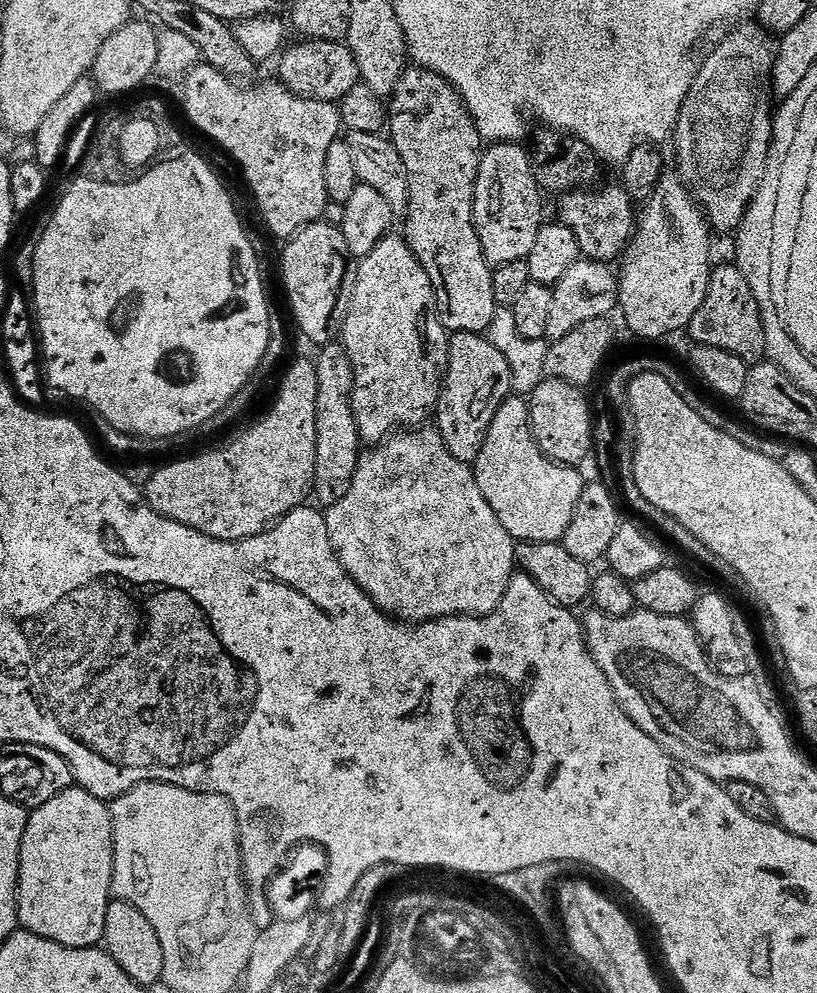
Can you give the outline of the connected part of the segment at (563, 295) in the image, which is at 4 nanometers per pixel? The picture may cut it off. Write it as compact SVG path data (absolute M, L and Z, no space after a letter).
M581 258L570 266L570 270L566 270L566 275L552 288L554 303L550 306L550 318L546 325L549 341L566 338L566 334L582 326L582 322L611 317L612 308L614 312L620 299L620 281L612 268L611 263L602 260Z

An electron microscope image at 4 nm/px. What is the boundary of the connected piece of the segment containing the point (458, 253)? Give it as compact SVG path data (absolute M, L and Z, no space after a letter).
M412 66L401 76L396 91L390 97L390 128L391 124L390 139L406 166L410 182L406 217L408 225L402 229L402 235L434 286L442 326L452 334L487 333L488 327L494 322L498 305L492 289L493 265L484 257L476 233L476 221L472 219L472 203L476 197L476 179L482 155L482 141L476 123L472 121L468 107L452 83L428 68Z

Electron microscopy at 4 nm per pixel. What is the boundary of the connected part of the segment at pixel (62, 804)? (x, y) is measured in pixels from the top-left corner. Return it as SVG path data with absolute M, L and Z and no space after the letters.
M73 786L67 788L62 794L50 798L41 808L31 809L28 817L28 825L22 838L20 847L20 883L18 885L18 924L25 932L33 932L50 942L58 942L67 948L94 948L103 941L106 930L106 910L112 894L112 863L114 862L114 850L112 849L112 814L109 805L98 797L90 795L84 788Z

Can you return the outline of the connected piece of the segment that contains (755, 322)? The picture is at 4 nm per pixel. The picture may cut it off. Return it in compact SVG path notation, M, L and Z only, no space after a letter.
M735 262L728 264L717 263L712 270L712 277L706 290L706 298L702 306L698 306L698 314L689 322L686 329L687 335L692 335L691 343L693 345L701 344L702 346L714 346L718 350L726 350L738 358L742 358L745 364L751 366L765 359L767 350L766 330L763 326L763 316L759 310L759 304L755 300L750 283L746 282L745 275L739 269Z

